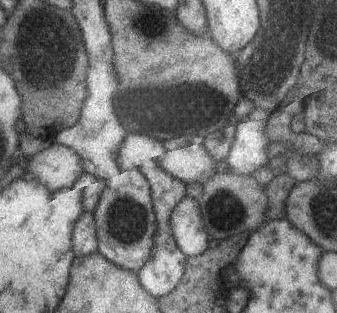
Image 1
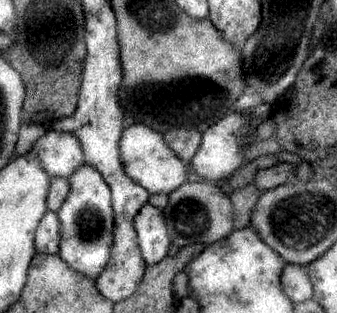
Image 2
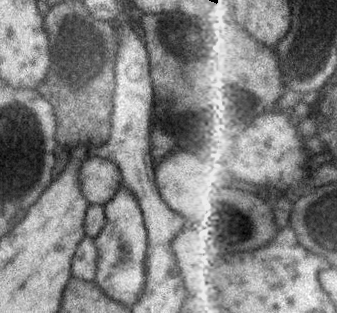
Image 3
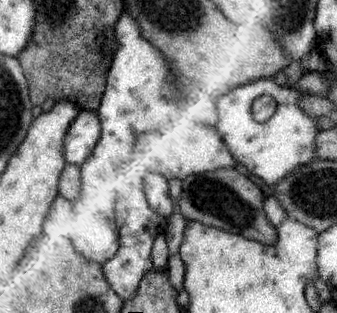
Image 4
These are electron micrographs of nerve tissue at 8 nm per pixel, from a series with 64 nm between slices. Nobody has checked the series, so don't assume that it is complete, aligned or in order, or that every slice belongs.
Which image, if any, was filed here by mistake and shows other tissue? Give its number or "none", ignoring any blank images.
none

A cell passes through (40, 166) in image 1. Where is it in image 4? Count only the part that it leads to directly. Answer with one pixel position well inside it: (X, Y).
(84, 132)

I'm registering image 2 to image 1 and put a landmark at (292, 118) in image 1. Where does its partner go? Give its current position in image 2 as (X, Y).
(258, 129)

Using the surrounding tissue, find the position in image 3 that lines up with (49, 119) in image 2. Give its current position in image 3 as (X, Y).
(81, 147)

